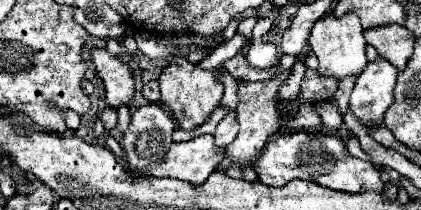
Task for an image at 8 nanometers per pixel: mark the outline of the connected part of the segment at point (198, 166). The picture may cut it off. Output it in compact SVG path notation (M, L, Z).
M202 134L194 140L172 144L170 152L162 158L162 162L154 164L154 168L150 168L150 172L142 172L142 174L150 174L150 176L158 176L158 178L178 178L178 180L186 180L192 184L202 184L206 180L206 176L210 176L210 172L214 172L218 168L218 164L224 158L222 154L224 152L214 146L214 136Z

